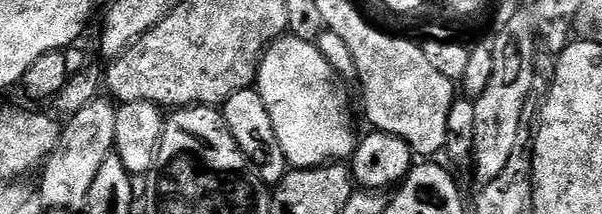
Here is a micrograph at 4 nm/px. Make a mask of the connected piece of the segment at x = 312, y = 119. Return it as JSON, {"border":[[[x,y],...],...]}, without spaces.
{"border":[[[287,34],[266,48],[258,65],[256,90],[260,93],[260,97],[264,97],[264,109],[268,109],[268,117],[272,117],[272,126],[276,128],[276,138],[280,140],[280,149],[284,149],[284,157],[291,168],[324,167],[328,163],[346,161],[353,156],[354,149],[358,146],[359,136],[354,135],[354,115],[350,112],[350,99],[346,96],[346,91],[342,86],[344,86],[343,80],[334,72],[332,65],[324,61],[324,53],[320,53],[317,42],[300,41],[296,36]]]}

